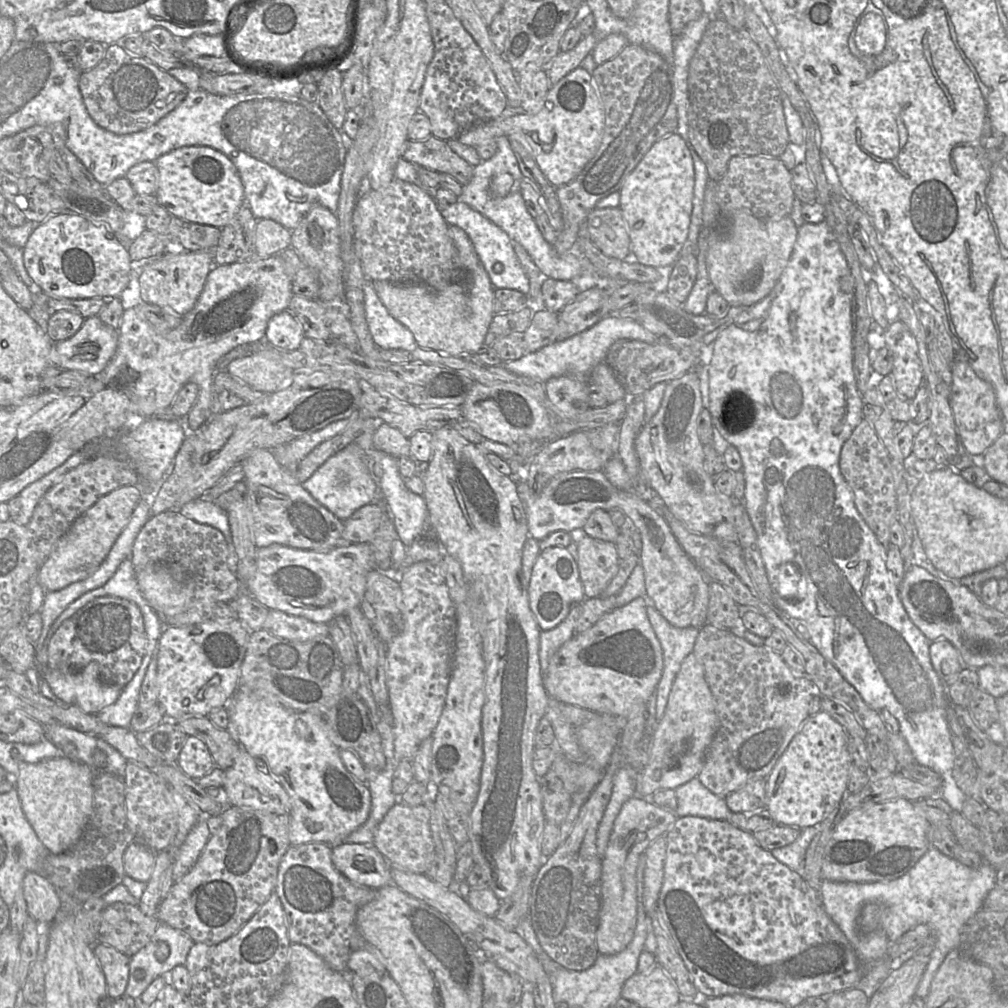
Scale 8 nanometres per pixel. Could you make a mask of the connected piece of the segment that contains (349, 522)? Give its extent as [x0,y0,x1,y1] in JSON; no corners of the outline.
[342,501,384,543]

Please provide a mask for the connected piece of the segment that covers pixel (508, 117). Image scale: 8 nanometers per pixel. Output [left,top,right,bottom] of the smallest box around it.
[458,67,604,188]

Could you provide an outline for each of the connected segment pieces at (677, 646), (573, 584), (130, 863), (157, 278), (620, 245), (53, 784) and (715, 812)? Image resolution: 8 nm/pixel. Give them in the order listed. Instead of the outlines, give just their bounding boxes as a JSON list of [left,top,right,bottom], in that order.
[[647,602,700,719],[527,544,586,631],[123,841,156,883],[138,249,214,316],[585,207,631,260],[15,757,96,854],[675,777,733,820]]

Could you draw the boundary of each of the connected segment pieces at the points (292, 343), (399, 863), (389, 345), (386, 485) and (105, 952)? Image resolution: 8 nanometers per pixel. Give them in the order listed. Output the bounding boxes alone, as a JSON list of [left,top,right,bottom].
[[263,310,303,351],[372,802,435,874],[363,280,418,350],[354,429,428,547],[93,942,130,999]]

